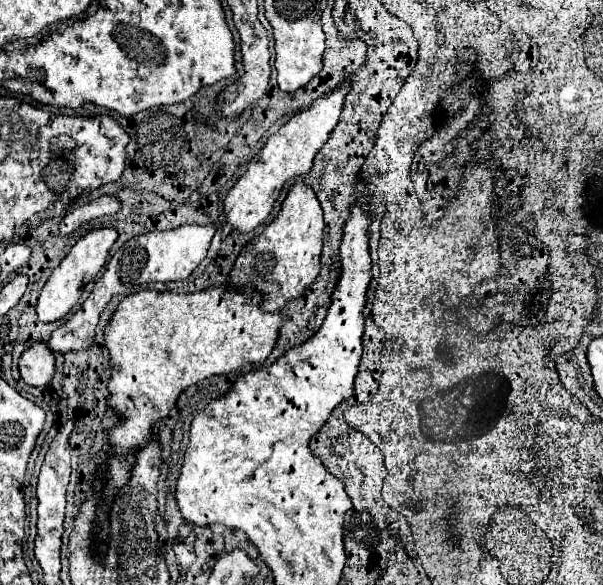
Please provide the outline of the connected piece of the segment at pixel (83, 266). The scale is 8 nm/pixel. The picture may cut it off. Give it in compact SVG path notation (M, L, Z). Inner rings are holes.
M101 228L101 230L93 230L87 236L83 236L71 250L69 254L61 260L61 264L53 270L51 278L47 280L47 284L43 286L39 300L37 300L37 316L41 322L55 322L67 316L67 312L77 304L81 290L85 284L89 284L93 280L93 276L105 266L107 256L111 246L117 240L117 230L115 228Z

